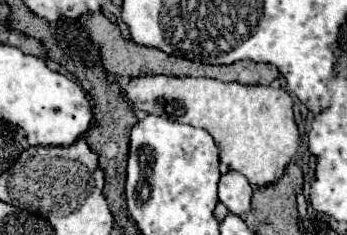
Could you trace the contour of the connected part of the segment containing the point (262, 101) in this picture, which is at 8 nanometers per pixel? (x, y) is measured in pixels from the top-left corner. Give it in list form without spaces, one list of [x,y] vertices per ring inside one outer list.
[[[141,76],[131,78],[125,94],[137,110],[207,130],[219,148],[219,160],[243,174],[251,186],[267,186],[279,180],[301,144],[293,120],[293,98],[283,88],[225,84],[213,78]]]

